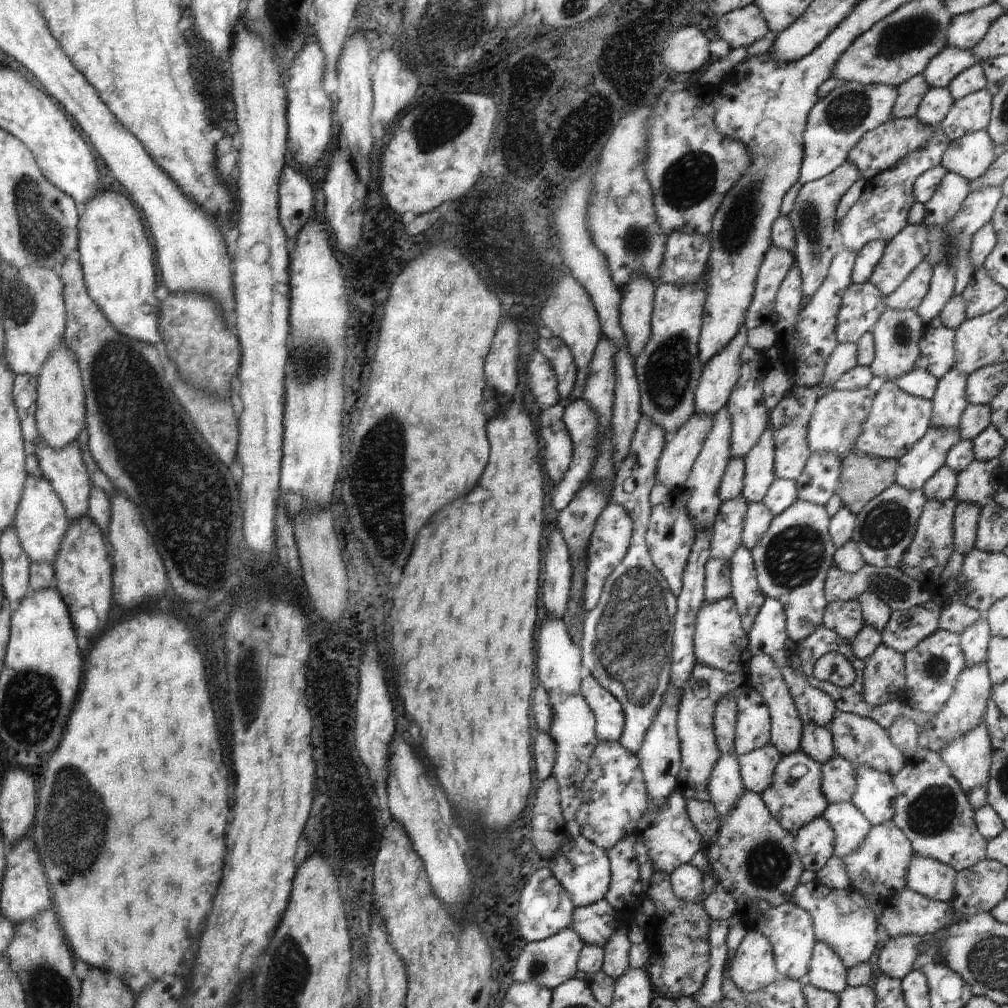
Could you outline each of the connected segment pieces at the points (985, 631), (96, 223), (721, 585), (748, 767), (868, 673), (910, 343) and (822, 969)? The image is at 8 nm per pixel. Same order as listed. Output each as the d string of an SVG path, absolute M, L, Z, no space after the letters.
M984 615L976 624L969 626L968 630L960 635L960 648L964 655L965 668L972 668L980 662L986 662L990 639L990 627Z
M100 189L84 205L78 224L78 261L88 296L120 334L157 346L162 338L158 330L160 302L154 296L154 250L144 234L140 216L125 196L107 189Z
M709 559L705 564L704 600L718 602L731 596L731 565L722 559Z
M771 742L748 754L738 755L740 776L748 792L762 794L770 786L776 765L783 754Z
M880 643L864 662L864 700L870 706L900 700L904 703L904 654Z
M887 308L870 330L875 344L874 362L869 366L872 374L888 378L888 380L898 380L900 376L912 372L916 366L916 360L920 356L918 343L922 338L924 327L925 323L915 310L899 311Z
M815 942L808 965L808 980L812 986L840 996L847 985L847 968L840 956L824 942Z

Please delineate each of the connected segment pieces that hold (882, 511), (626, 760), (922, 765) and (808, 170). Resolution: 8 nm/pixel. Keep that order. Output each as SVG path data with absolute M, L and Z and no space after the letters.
M892 484L873 498L855 515L855 530L852 536L867 564L876 568L896 568L914 540L918 520L927 498L923 490L906 490L900 484Z
M598 741L588 761L587 775L582 780L582 804L576 812L581 835L602 850L614 848L622 838L638 833L638 821L648 807L646 785L636 754L619 742Z
M919 748L914 756L906 759L906 764L893 776L892 782L897 790L892 820L910 840L913 854L934 858L955 871L970 868L986 859L987 840L976 828L975 810L937 752Z
M843 83L819 100L808 114L803 134L804 158L799 182L806 184L820 179L846 162L850 148L868 131L892 118L892 108L898 98L897 87L885 84Z

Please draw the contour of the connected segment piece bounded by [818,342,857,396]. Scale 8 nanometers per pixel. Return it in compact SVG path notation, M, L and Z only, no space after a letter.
M852 342L837 344L836 348L832 351L832 354L828 357L827 363L824 367L824 376L820 380L818 387L826 388L826 391L818 391L820 396L831 389L828 386L832 386L842 374L852 370L857 365L857 344Z

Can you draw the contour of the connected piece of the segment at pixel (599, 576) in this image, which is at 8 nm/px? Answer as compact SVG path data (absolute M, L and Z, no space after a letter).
M609 503L602 514L598 516L596 524L594 524L594 532L590 536L590 542L587 546L587 564L584 576L584 604L586 611L594 610L600 596L606 578L616 570L619 563L622 562L628 550L632 533L634 530L633 522L623 506Z

